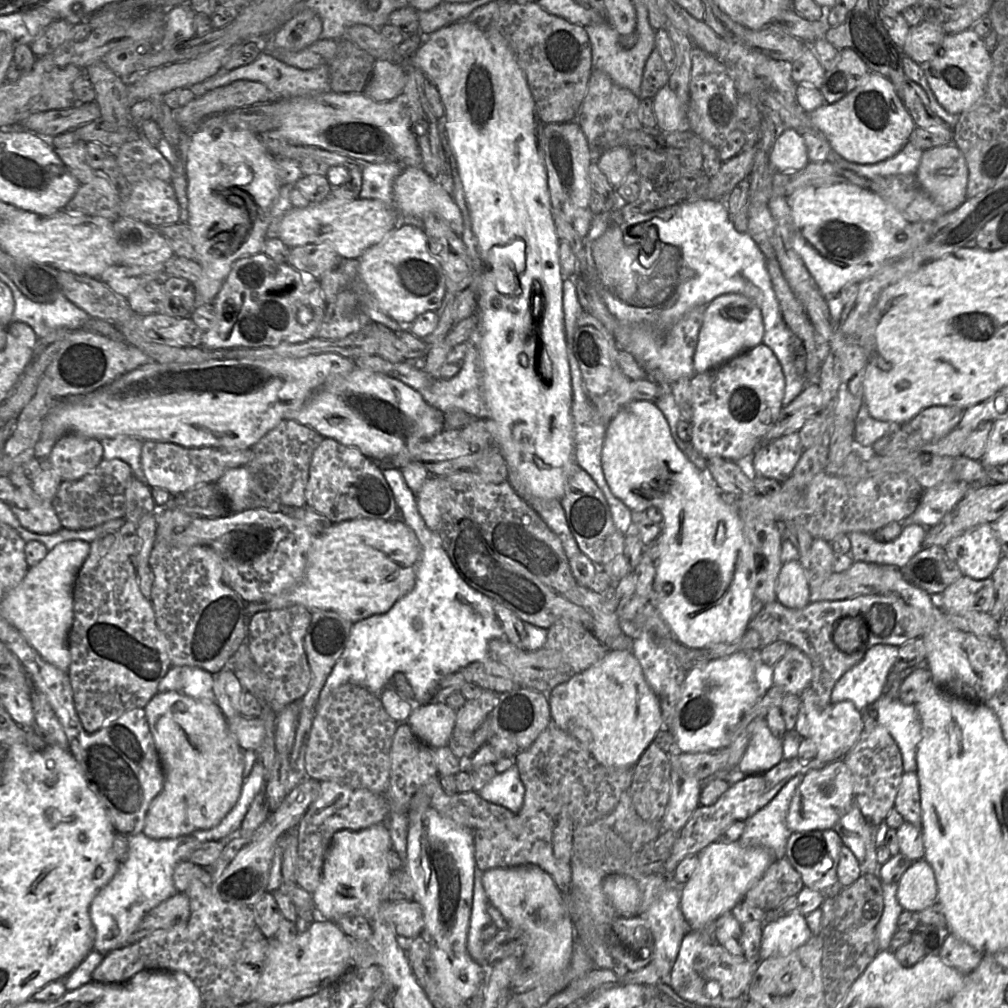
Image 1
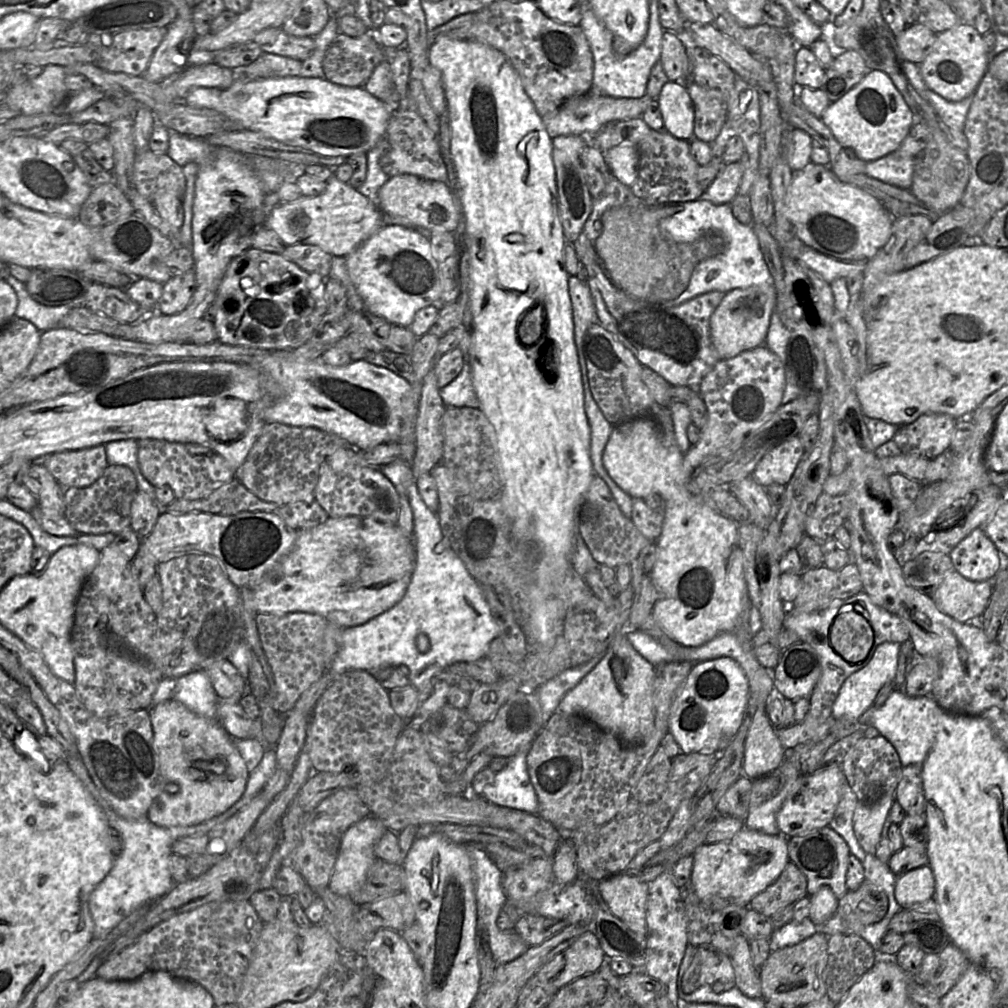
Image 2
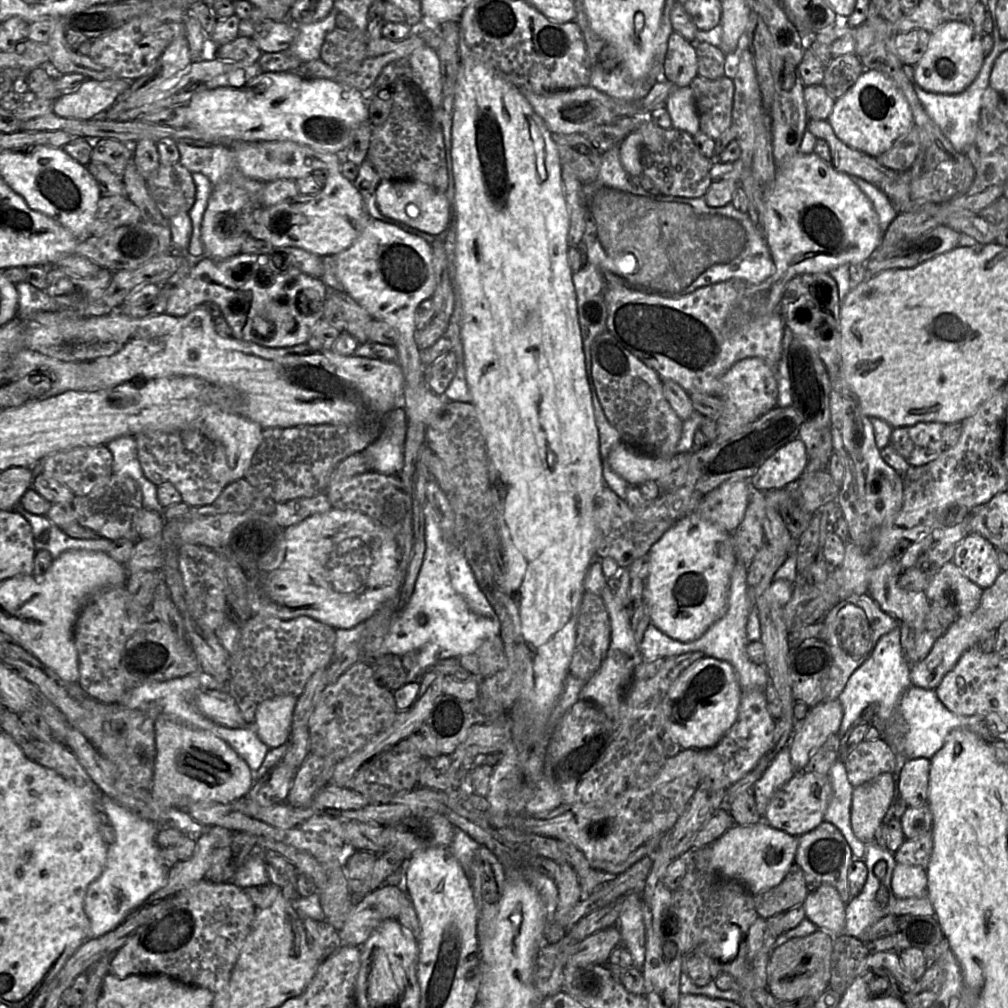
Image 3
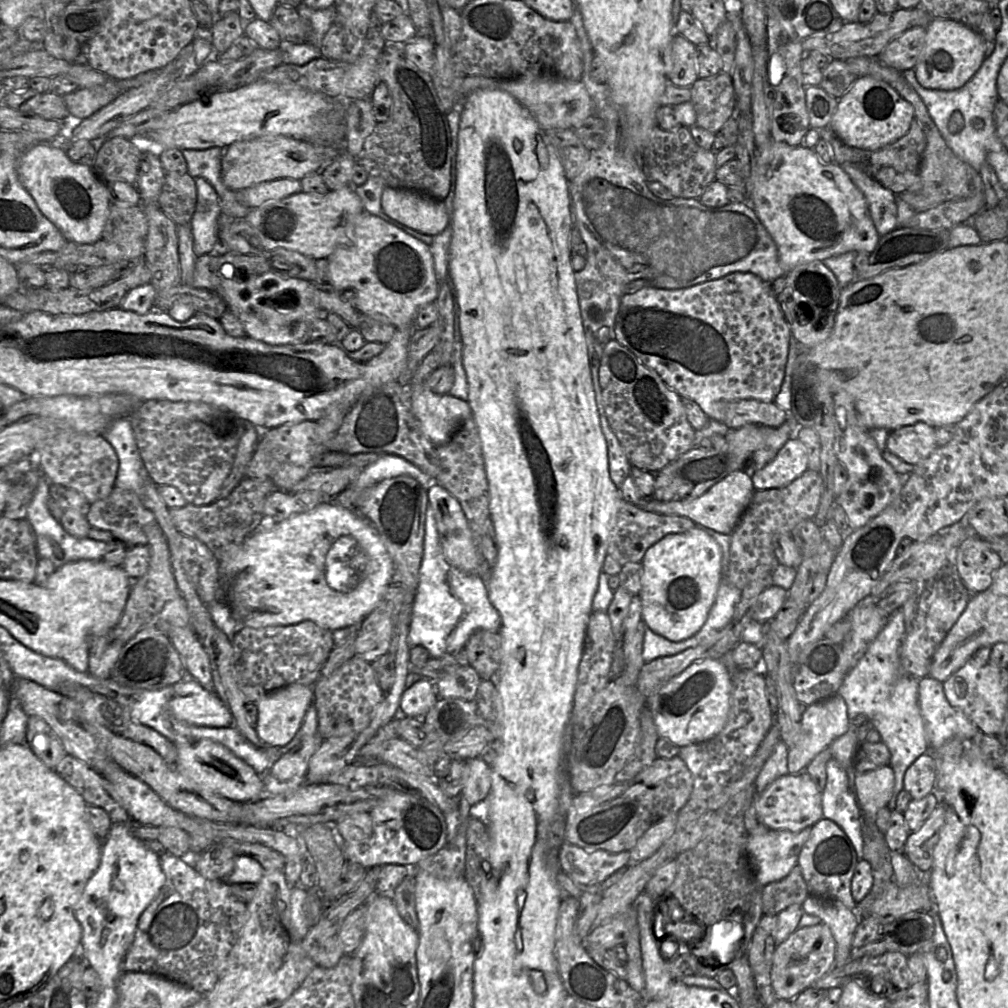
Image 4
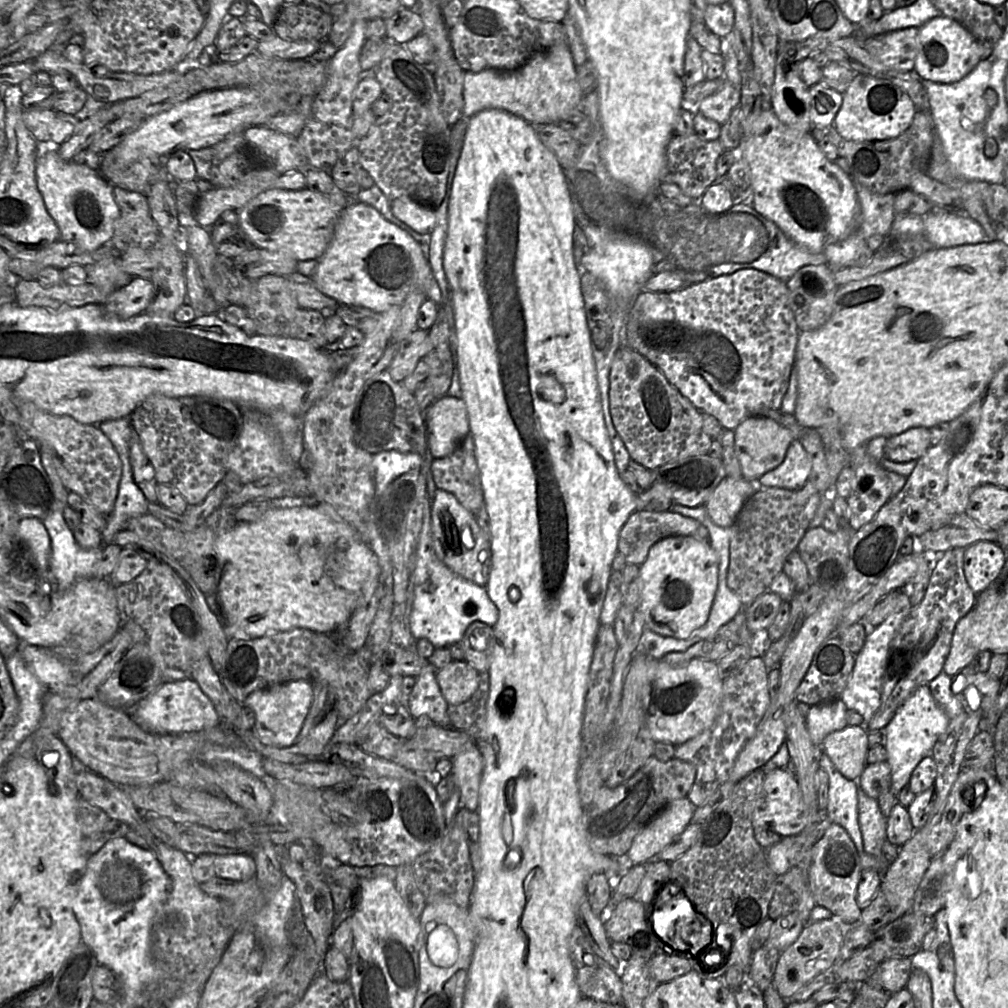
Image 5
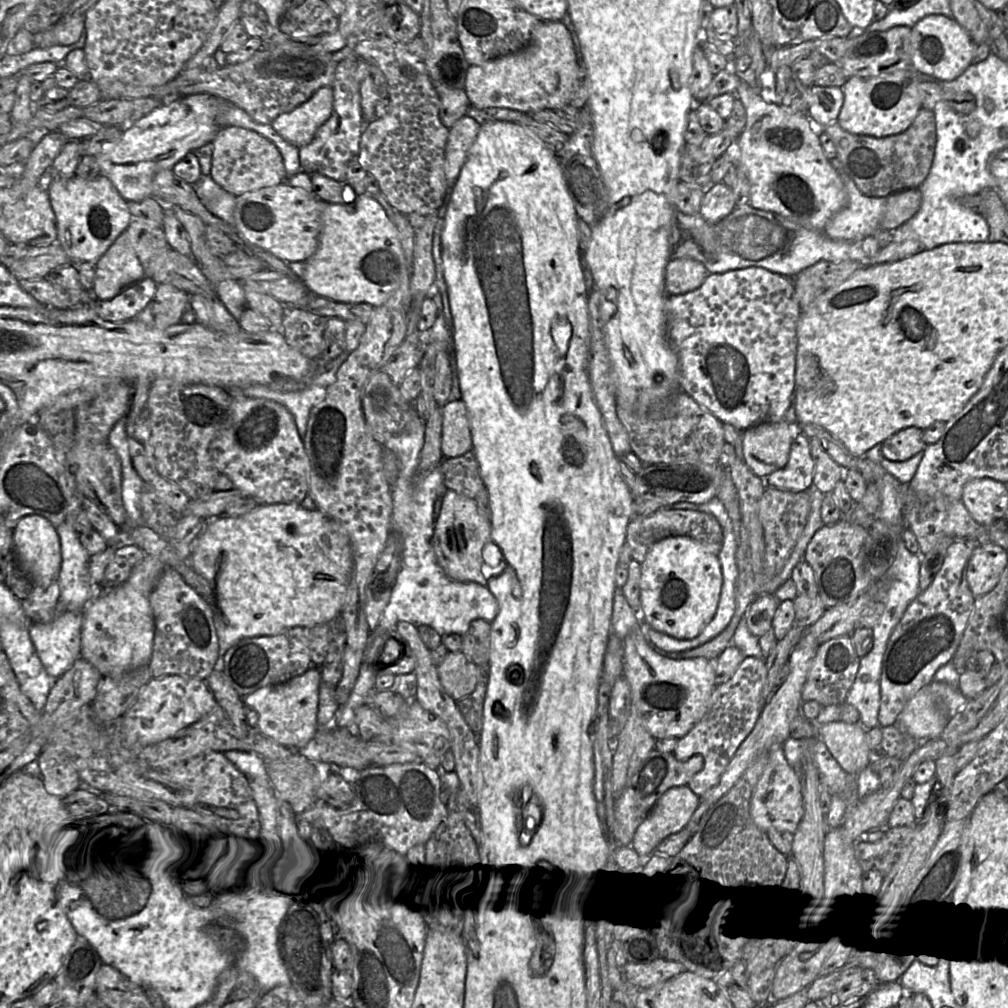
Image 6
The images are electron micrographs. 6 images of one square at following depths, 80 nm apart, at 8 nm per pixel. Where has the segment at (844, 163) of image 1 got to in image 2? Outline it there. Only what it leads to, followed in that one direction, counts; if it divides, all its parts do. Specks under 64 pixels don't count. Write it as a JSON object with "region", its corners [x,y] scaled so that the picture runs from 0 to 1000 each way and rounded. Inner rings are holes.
{"region":[[[891,149],[870,159],[860,161],[857,173],[874,181],[904,188],[907,157],[895,155]]]}

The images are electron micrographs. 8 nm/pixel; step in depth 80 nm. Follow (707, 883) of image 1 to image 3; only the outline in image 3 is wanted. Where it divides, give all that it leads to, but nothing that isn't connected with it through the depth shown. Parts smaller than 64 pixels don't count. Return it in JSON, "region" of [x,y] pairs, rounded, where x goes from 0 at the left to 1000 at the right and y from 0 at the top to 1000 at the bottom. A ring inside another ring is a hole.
{"region":[[[758,813],[747,818],[728,818],[706,837],[695,840],[703,844],[703,863],[711,869],[736,876],[752,888],[772,878],[789,855],[792,830],[768,822]]]}

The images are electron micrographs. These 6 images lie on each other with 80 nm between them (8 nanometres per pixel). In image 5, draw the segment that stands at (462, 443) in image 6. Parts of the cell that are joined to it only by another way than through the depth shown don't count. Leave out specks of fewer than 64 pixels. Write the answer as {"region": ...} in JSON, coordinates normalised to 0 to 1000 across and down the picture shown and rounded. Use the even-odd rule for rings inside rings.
{"region":[[[441,392],[421,409],[425,446],[432,454],[446,451],[466,430],[463,404],[458,395]]]}

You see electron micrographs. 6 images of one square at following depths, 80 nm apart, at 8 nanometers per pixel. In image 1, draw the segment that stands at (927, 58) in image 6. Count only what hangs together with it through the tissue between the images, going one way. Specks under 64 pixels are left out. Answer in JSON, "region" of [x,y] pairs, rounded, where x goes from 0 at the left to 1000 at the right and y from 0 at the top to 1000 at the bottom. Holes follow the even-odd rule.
{"region":[[[964,28],[939,34],[928,56],[921,63],[916,63],[918,76],[930,100],[939,111],[949,114],[971,99],[983,68],[983,52]]]}

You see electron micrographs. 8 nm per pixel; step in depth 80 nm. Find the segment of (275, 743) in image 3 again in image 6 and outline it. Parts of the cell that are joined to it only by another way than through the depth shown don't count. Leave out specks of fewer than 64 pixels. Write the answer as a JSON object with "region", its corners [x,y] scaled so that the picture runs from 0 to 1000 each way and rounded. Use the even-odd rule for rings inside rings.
{"region":[[[313,662],[282,678],[253,685],[241,692],[243,700],[256,708],[254,722],[263,731],[285,742],[298,742],[308,735],[314,725],[315,688],[318,670]]]}

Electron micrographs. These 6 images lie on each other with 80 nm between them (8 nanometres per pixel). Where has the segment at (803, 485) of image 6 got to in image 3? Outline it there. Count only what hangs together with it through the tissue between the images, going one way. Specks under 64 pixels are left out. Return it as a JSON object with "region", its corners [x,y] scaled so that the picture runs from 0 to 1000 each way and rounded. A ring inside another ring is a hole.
{"region":[[[792,435],[773,444],[745,473],[746,486],[775,485],[790,477],[798,468],[802,452]]]}

